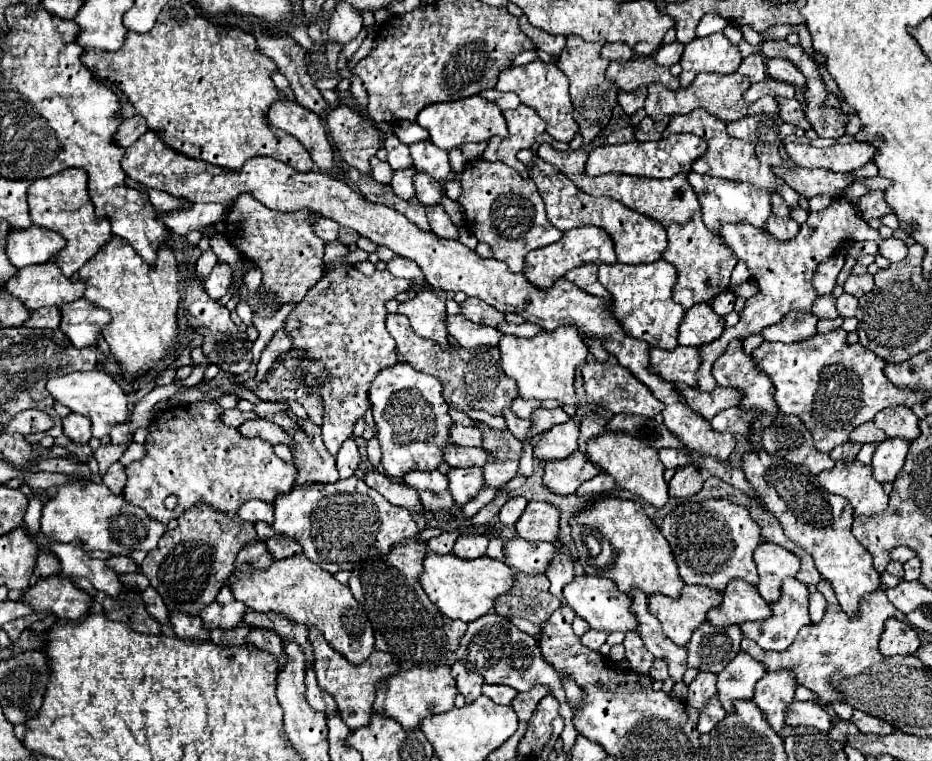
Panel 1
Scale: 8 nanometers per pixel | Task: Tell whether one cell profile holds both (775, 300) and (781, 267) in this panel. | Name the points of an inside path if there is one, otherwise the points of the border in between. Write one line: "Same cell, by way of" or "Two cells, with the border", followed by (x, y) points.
Same cell, by way of (776, 284)

